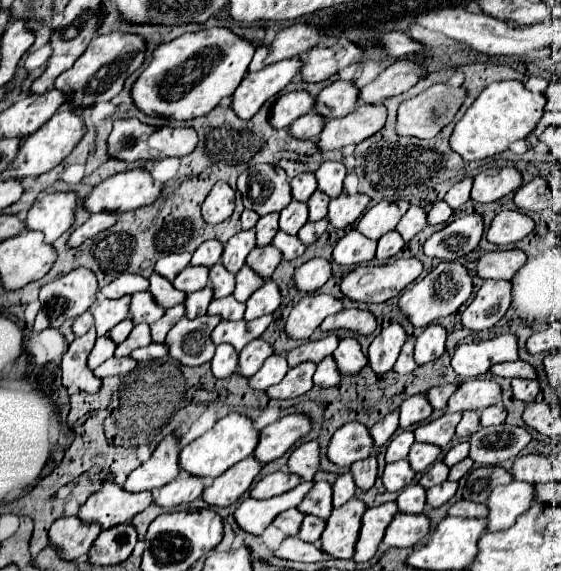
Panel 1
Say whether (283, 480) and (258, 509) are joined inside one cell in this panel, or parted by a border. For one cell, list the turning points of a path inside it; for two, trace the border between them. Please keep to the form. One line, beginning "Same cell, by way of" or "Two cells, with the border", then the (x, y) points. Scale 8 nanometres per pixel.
Two cells, with the border (251, 496), (257, 500), (274, 498), (293, 490), (302, 481)

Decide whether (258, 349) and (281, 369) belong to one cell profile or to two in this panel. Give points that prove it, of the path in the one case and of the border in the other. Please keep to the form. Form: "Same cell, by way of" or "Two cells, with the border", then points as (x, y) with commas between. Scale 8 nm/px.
Two cells, with the border (249, 379), (259, 371), (263, 362), (274, 353)

